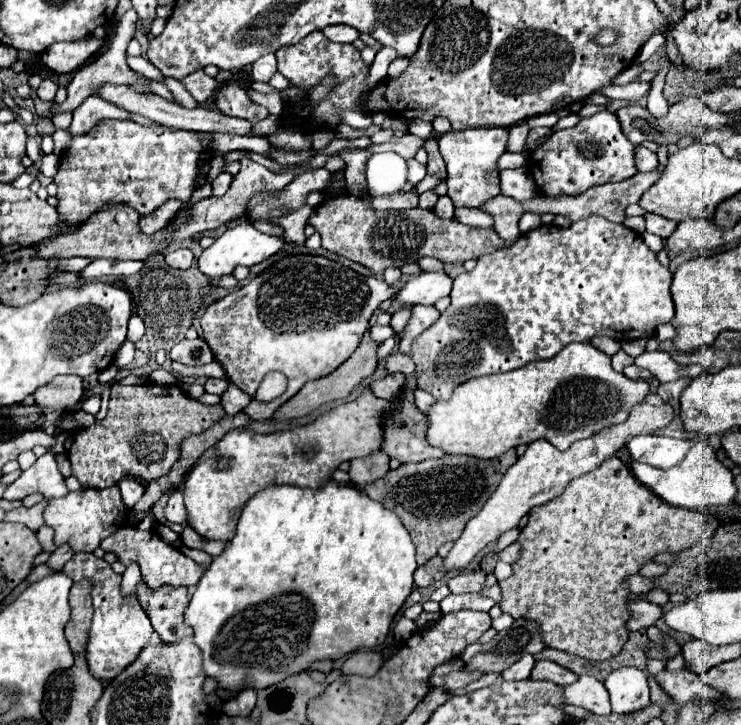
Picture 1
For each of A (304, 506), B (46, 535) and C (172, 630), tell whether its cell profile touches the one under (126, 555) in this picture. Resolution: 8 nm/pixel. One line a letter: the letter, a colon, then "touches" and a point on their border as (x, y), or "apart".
A: touches (198, 580)
B: apart
C: touches (164, 586)

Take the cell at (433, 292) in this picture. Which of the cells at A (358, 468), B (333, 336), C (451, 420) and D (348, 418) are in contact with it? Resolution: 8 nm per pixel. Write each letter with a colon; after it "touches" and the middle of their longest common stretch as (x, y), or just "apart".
A: apart
B: touches (402, 286)
C: apart
D: apart

